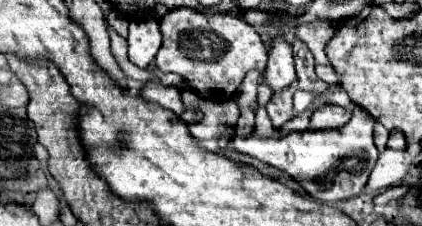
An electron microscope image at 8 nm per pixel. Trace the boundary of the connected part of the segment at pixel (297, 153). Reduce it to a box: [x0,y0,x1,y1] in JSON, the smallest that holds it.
[234,107,378,203]

